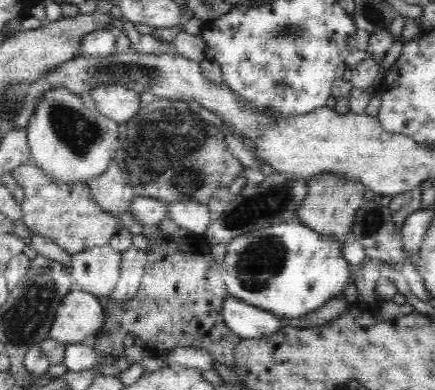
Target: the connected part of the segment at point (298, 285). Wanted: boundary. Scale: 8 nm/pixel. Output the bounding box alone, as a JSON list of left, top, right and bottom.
[219,221,353,320]

